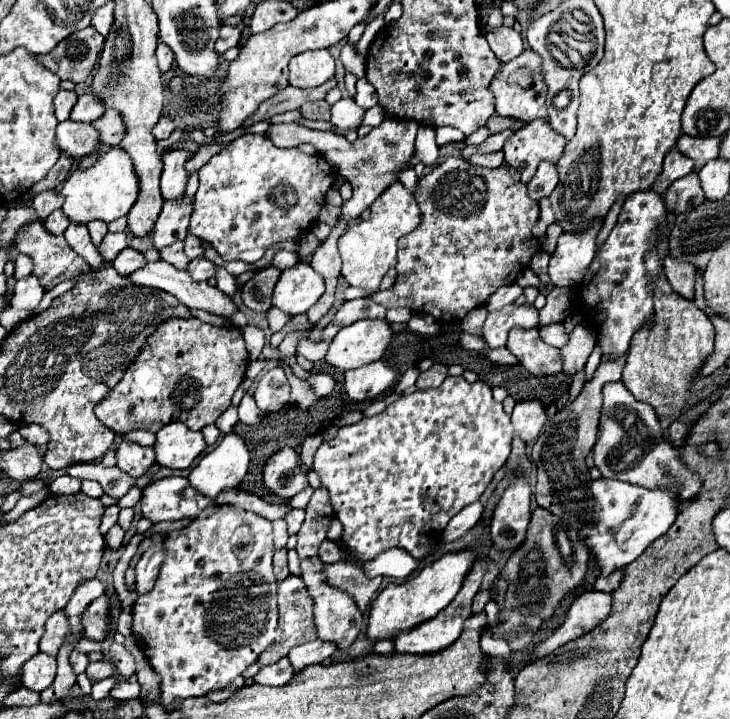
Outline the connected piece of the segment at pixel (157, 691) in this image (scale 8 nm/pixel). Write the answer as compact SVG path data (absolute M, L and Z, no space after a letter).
M127 637L127 645L125 645L131 655L137 659L137 679L141 685L141 699L145 703L157 703L161 697L161 681L159 675L151 669L151 665L145 661L145 655L141 653L141 649L135 645L133 637Z

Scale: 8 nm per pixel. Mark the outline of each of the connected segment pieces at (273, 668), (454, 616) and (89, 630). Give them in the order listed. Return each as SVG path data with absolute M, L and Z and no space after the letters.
M283 657L281 661L273 663L273 665L267 665L267 667L261 667L259 673L253 677L255 683L259 685L287 685L289 681L293 679L293 667L289 663L287 657Z
M479 555L473 563L473 567L469 569L461 591L455 595L455 599L447 605L445 611L441 611L437 617L425 621L421 627L411 629L409 633L399 633L399 637L395 637L395 651L397 653L409 653L409 655L431 655L431 653L439 653L443 649L447 649L451 643L457 641L457 637L463 631L463 621L467 617L471 617L471 605L473 605L473 597L479 593L479 585L483 581L483 575L487 571L487 557Z
M101 595L87 607L87 613L83 613L85 637L93 641L103 641L109 635L109 627L111 627L109 611L111 611L111 599L107 595Z

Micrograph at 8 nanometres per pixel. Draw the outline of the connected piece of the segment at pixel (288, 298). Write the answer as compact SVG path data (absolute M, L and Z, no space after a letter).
M299 261L295 267L281 273L273 291L273 307L289 315L307 313L307 309L319 301L323 291L323 277L313 271L309 263Z

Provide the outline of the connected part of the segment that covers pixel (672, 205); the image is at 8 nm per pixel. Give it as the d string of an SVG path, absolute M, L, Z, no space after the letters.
M689 173L681 179L677 179L665 193L665 205L675 213L689 213L697 205L705 201L705 193L701 189L699 177L695 173Z

